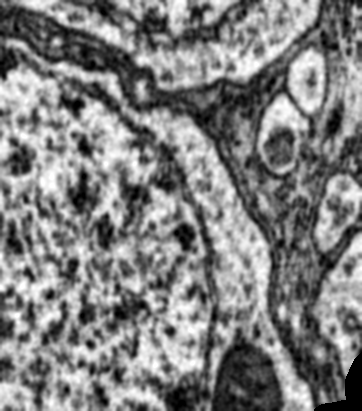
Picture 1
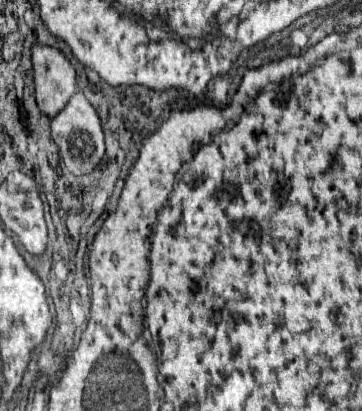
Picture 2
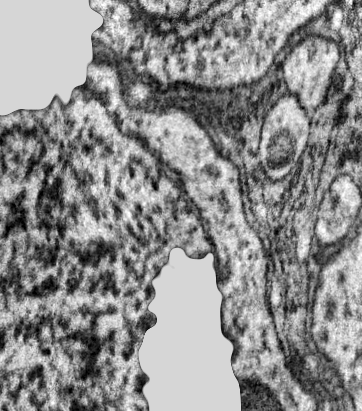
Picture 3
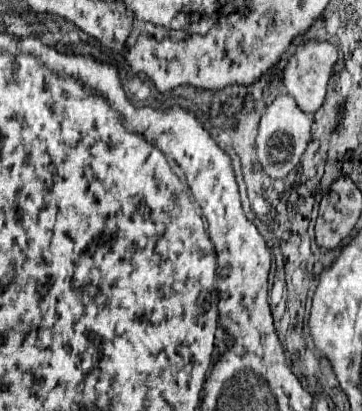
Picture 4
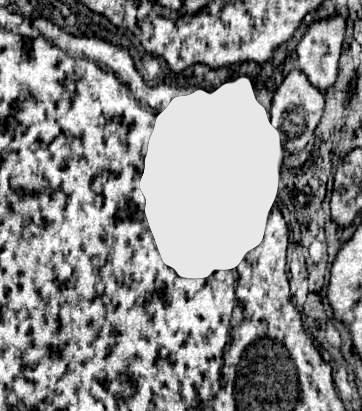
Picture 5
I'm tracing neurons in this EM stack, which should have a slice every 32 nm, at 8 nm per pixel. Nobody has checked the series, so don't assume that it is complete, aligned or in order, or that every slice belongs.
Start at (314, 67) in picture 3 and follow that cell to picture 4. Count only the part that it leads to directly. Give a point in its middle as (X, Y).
(307, 75)

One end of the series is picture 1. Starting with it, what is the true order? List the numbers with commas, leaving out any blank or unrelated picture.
1, 2, 5, 4, 3

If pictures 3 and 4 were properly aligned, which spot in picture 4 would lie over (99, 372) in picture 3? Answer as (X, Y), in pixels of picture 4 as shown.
(101, 373)

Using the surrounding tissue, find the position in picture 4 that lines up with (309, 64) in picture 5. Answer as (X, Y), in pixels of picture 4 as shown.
(297, 89)

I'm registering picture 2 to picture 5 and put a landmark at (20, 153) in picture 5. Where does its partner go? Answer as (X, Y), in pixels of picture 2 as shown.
(355, 171)

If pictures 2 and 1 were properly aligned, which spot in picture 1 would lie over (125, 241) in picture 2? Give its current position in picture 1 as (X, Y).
(234, 244)

